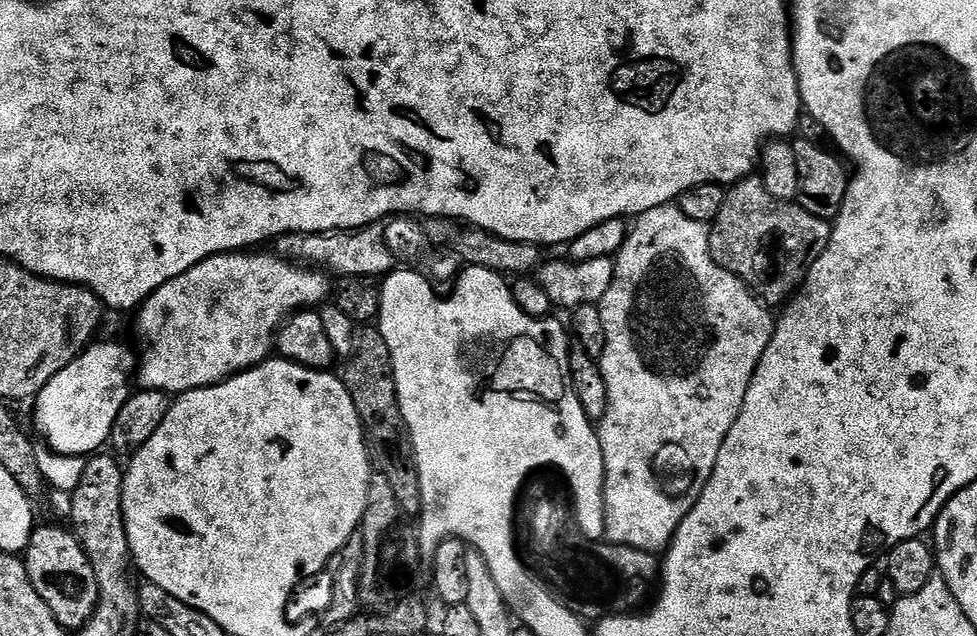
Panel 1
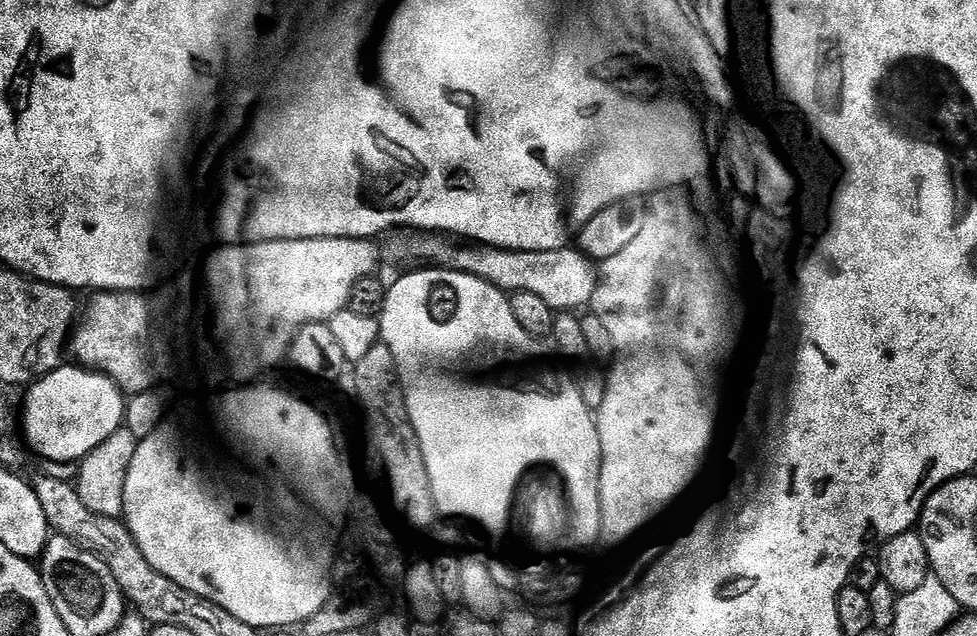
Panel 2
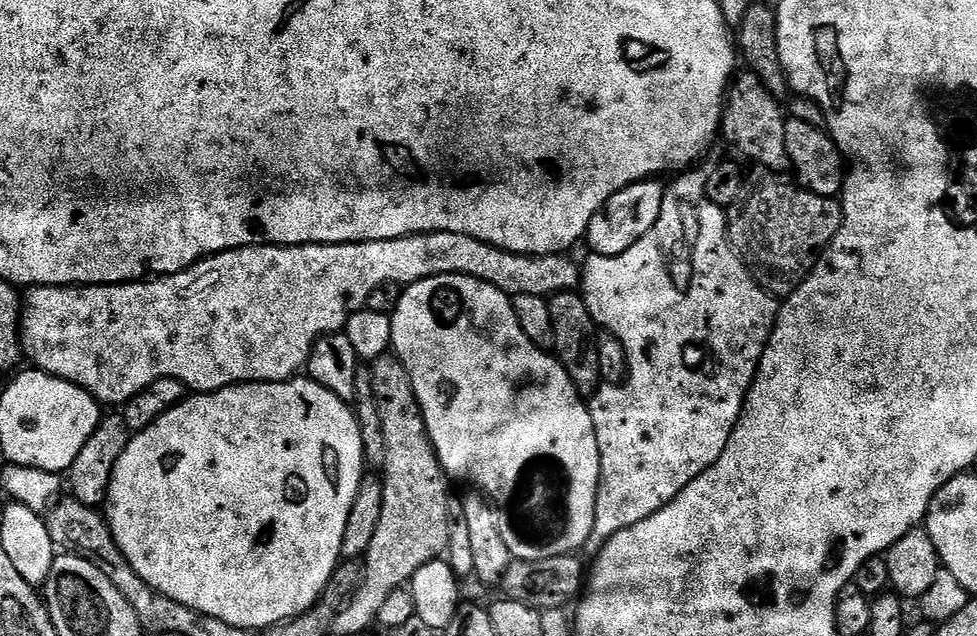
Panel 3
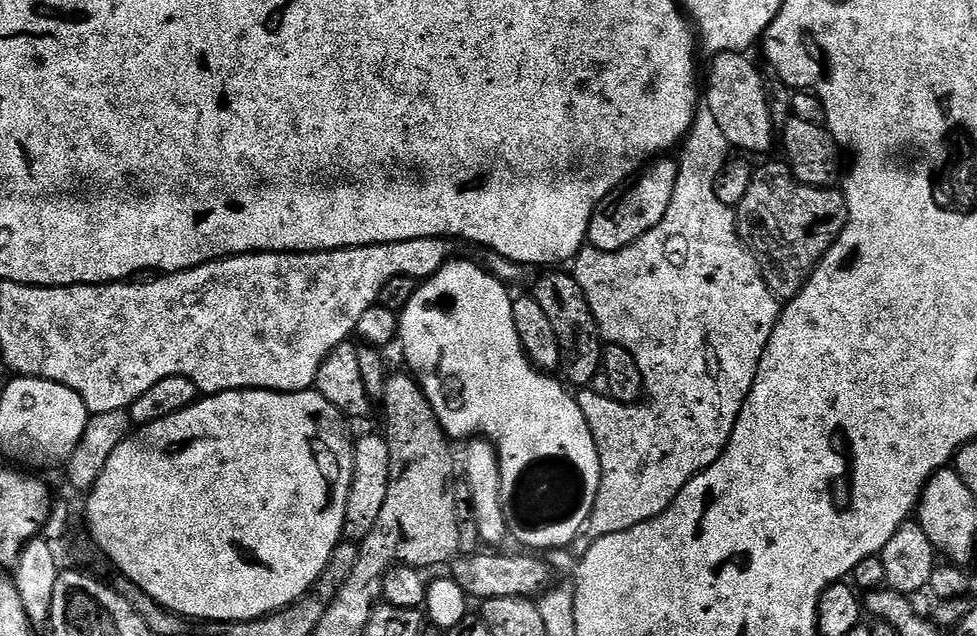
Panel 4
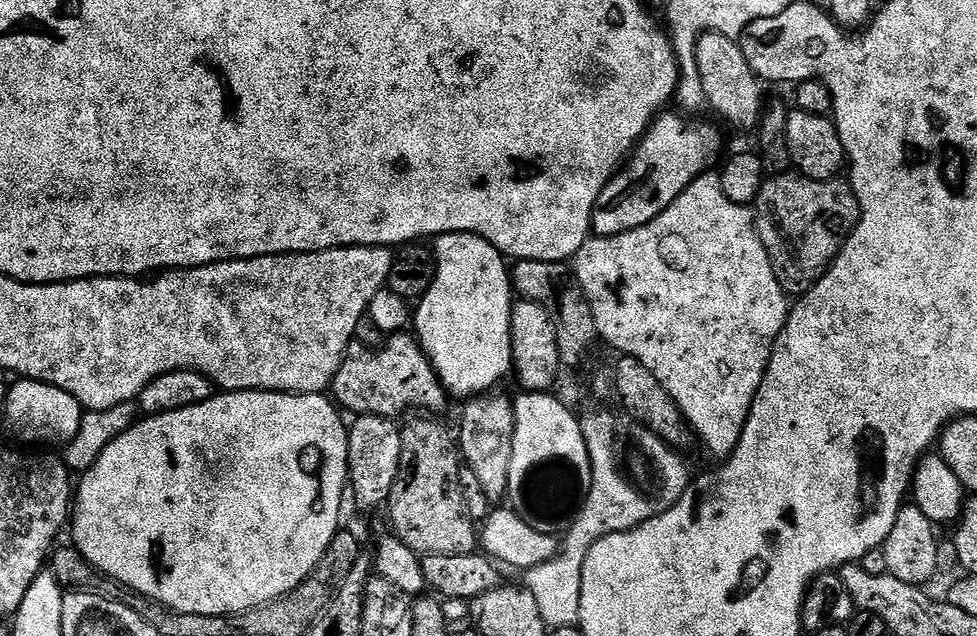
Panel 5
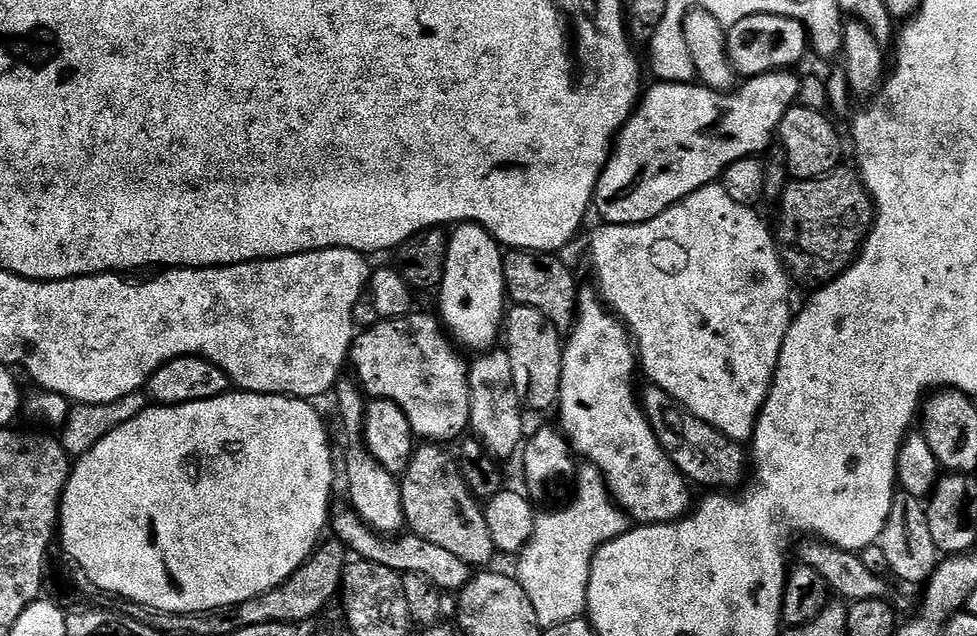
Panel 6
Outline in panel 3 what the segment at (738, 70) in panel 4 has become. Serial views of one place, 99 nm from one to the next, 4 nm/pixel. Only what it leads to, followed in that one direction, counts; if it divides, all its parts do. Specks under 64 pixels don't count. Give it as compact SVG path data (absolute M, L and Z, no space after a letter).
M749 70L741 71L731 81L726 93L722 117L722 136L725 136L742 155L749 156L756 164L761 164L764 170L772 174L783 173L783 168L787 169L789 162L786 154L786 126L784 125L786 113L782 109L784 109L782 104L767 92L766 86L756 77L755 73Z

